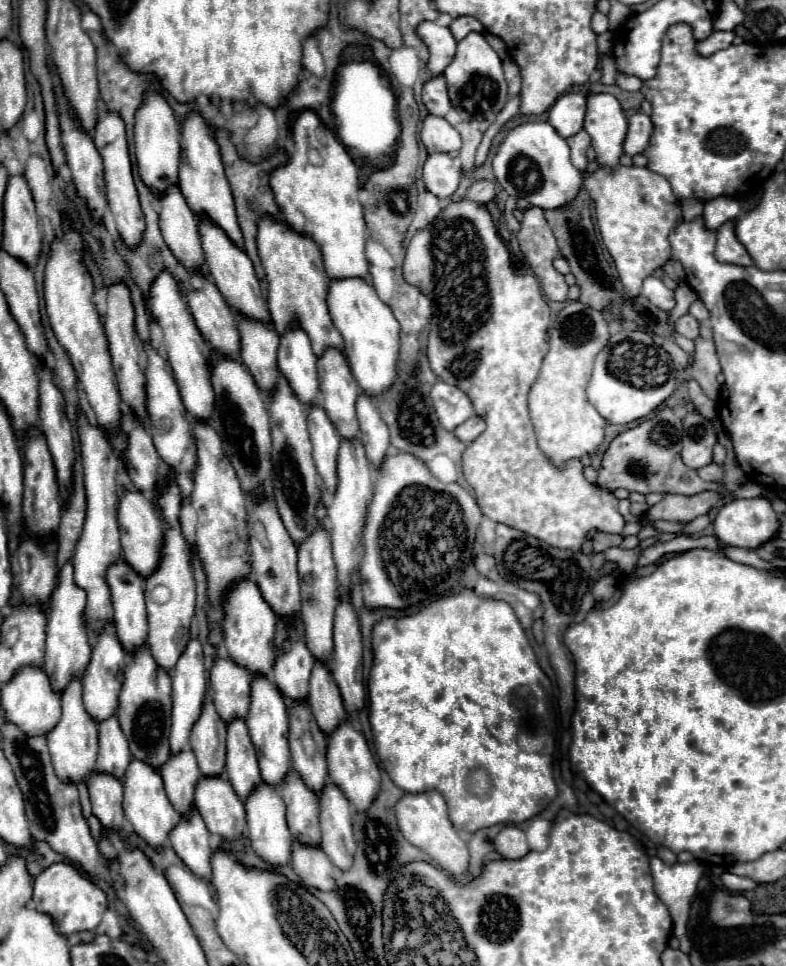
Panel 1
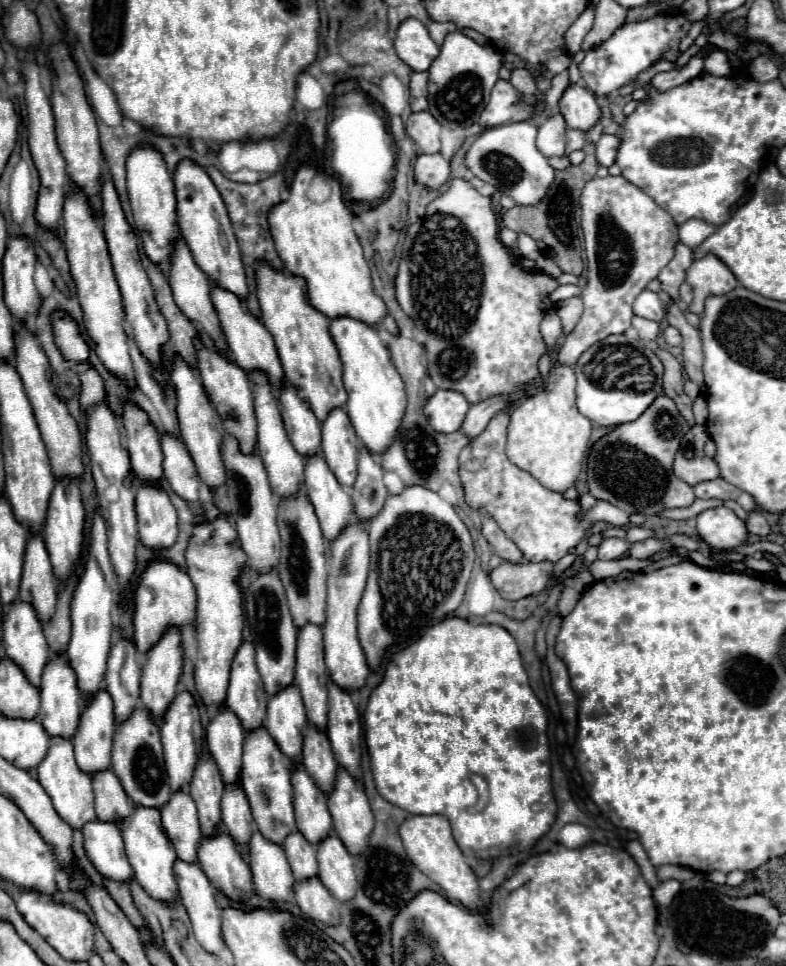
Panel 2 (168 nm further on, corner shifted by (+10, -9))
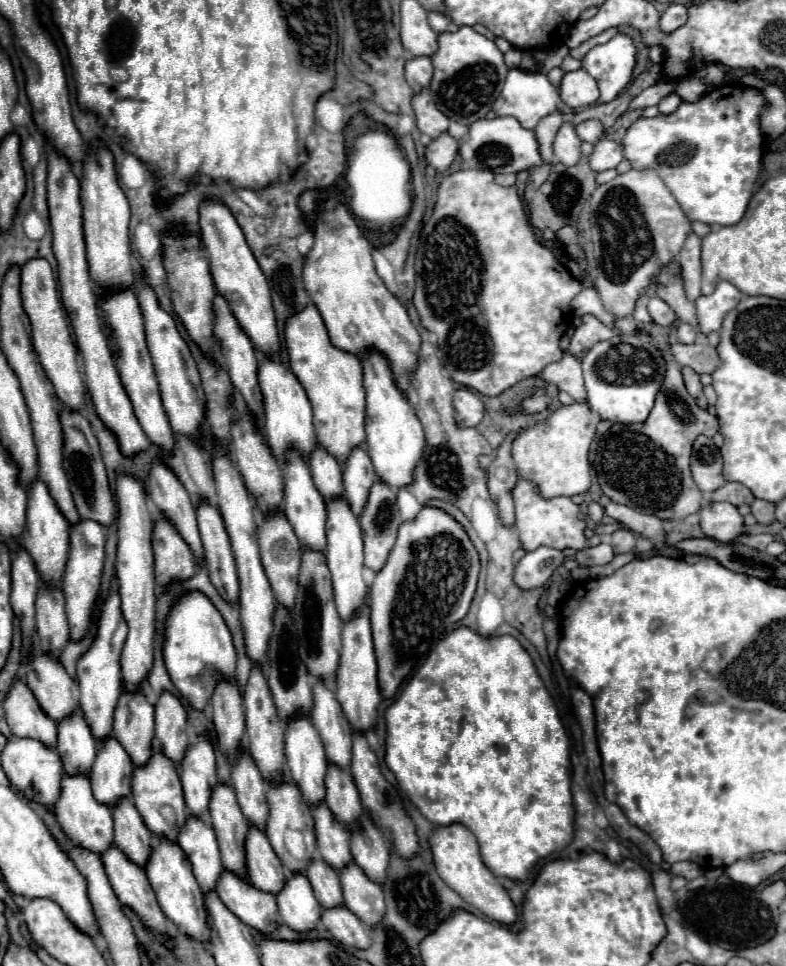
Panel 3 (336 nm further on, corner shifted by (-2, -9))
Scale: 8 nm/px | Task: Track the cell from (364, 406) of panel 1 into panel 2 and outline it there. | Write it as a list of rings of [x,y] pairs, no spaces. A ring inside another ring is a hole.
[[[366,446],[360,448],[358,458],[358,478],[354,482],[352,502],[362,514],[362,520],[370,520],[378,510],[382,510],[382,502],[386,500],[386,486],[382,482],[382,466],[378,462],[378,454],[370,452]]]

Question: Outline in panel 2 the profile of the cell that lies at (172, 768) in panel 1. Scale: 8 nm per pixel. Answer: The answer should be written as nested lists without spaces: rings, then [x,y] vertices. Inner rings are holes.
[[[176,790],[170,794],[168,802],[160,808],[162,826],[174,844],[178,858],[184,862],[196,862],[196,846],[202,836],[196,804],[186,790]]]

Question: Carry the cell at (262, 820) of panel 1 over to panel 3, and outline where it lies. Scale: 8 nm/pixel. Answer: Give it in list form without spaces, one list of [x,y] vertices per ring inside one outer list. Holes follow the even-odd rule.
[[[290,874],[284,890],[276,896],[276,900],[278,900],[278,910],[280,910],[282,922],[288,928],[292,928],[294,932],[312,932],[318,926],[322,906],[318,906],[318,900],[316,900],[316,896],[312,892],[312,886],[310,886],[310,882],[308,882],[308,878],[304,874]]]

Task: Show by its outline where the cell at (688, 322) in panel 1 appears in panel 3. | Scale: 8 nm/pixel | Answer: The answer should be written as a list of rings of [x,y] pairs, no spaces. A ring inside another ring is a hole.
[[[680,324],[676,330],[676,340],[680,344],[694,344],[696,336],[698,336],[698,332],[690,324]]]

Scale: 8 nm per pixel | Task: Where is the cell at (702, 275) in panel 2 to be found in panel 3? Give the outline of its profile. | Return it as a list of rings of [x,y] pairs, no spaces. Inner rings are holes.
[[[718,282],[716,290],[710,296],[700,296],[694,302],[700,332],[704,336],[708,336],[710,332],[718,332],[722,328],[722,320],[730,310],[734,310],[740,298],[742,292],[730,282]]]

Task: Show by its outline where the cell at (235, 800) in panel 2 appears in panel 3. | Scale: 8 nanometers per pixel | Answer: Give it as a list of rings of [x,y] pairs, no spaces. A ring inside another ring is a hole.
[[[250,828],[246,836],[246,868],[254,888],[278,894],[286,884],[286,870],[274,854],[264,832]]]

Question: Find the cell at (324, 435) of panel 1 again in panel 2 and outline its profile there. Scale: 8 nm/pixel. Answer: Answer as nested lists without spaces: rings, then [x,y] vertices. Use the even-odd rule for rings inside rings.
[[[322,450],[302,456],[304,460],[304,484],[310,494],[310,500],[316,508],[316,514],[320,518],[324,538],[330,540],[334,534],[338,534],[338,526],[350,518],[350,494],[348,488],[344,488],[334,472],[330,470]]]

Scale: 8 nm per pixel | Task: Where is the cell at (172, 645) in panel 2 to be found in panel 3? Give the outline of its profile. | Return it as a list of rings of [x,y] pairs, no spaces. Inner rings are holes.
[[[164,692],[156,704],[156,742],[170,762],[176,766],[182,762],[188,748],[186,710],[180,700],[168,692]]]

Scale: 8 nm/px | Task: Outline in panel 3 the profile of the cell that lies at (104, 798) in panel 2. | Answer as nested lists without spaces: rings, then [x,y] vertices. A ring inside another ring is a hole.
[[[122,798],[114,808],[114,846],[126,854],[130,862],[146,868],[150,852],[154,848],[154,838],[146,824],[142,822],[136,806],[130,798]]]

